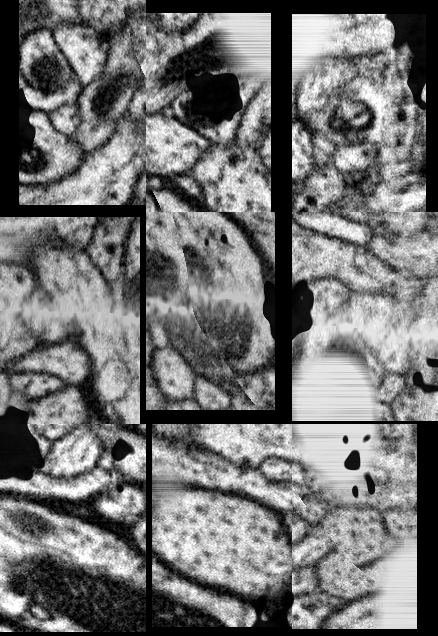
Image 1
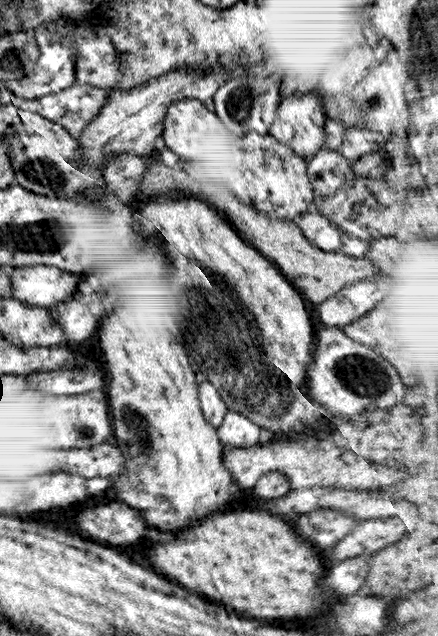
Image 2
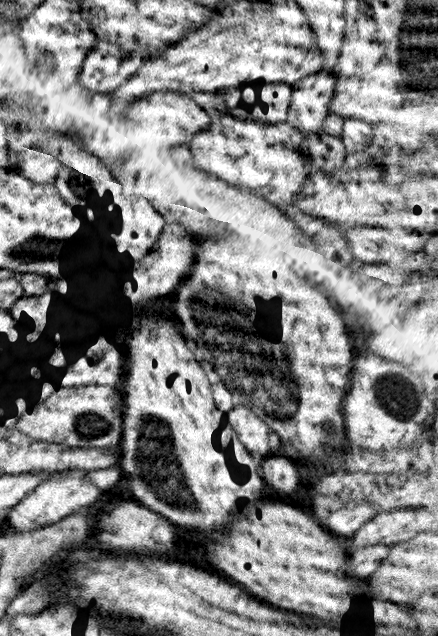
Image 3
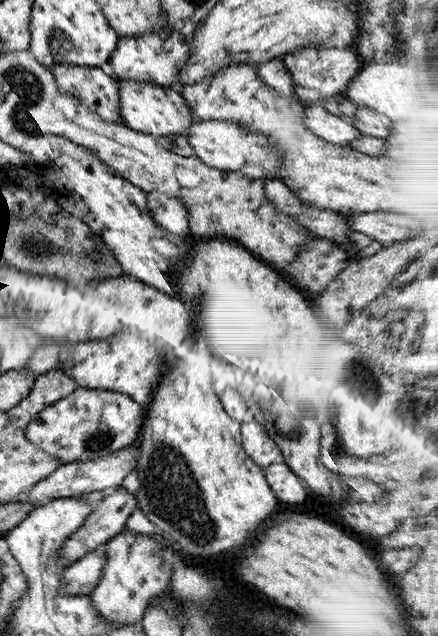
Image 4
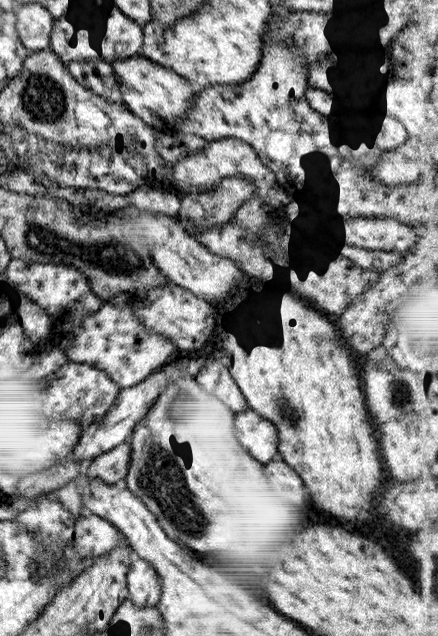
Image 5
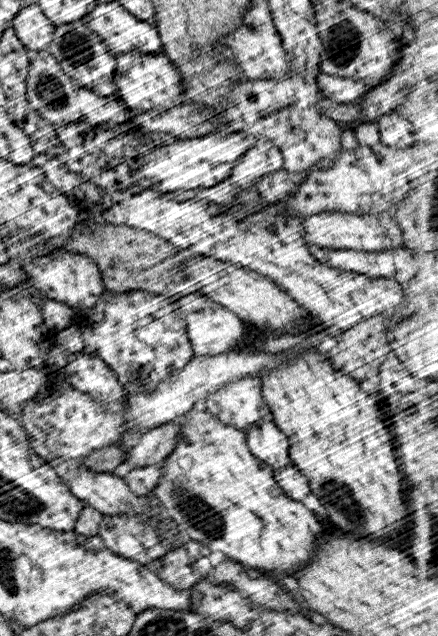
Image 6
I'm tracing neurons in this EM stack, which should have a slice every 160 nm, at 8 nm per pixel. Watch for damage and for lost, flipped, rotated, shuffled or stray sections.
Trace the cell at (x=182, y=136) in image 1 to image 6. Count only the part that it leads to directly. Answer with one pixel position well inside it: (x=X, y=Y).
(x=146, y=82)

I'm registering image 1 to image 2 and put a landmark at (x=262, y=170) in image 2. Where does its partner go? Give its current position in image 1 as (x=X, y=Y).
(x=237, y=167)

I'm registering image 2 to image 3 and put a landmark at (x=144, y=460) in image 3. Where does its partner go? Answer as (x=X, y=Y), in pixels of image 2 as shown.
(x=138, y=473)

